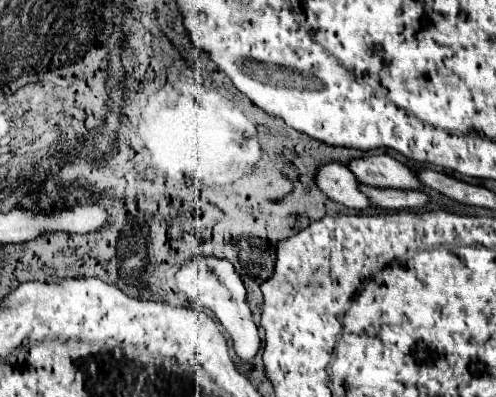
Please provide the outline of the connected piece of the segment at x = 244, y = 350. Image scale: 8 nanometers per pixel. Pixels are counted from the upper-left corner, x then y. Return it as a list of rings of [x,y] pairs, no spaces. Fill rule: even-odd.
[[[194,259],[188,261],[180,267],[180,271],[176,273],[176,281],[178,281],[178,289],[198,301],[202,307],[210,309],[218,321],[222,323],[222,327],[230,333],[232,341],[234,341],[234,351],[240,357],[240,361],[244,365],[252,365],[256,353],[260,351],[260,337],[258,337],[258,329],[252,321],[248,303],[246,303],[246,289],[242,285],[240,275],[234,271],[230,261],[224,259]]]

